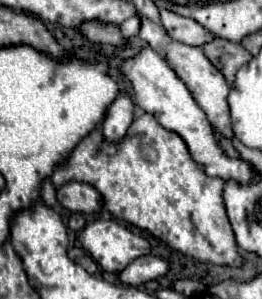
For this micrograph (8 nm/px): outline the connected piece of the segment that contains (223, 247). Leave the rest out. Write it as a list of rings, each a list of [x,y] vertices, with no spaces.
[[[151,114],[135,118],[119,142],[107,142],[97,126],[55,166],[51,180],[55,188],[71,180],[91,184],[101,194],[105,210],[113,216],[151,232],[169,248],[193,260],[229,266],[241,264],[223,206],[225,180],[207,176],[203,166],[191,158],[183,138],[165,130]]]

